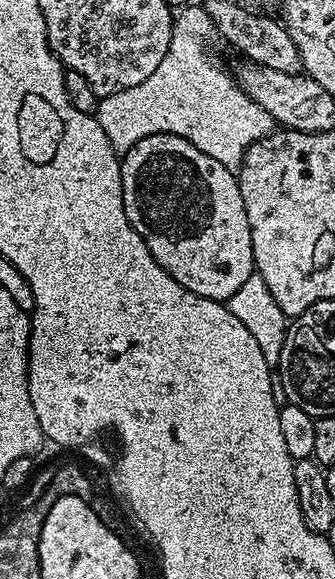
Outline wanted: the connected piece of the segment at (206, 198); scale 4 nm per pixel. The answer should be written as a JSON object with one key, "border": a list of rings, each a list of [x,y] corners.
{"border":[[[150,134],[150,138],[142,138],[142,142],[134,145],[129,152],[123,153],[120,161],[120,173],[122,174],[122,202],[126,206],[126,218],[130,222],[130,226],[134,226],[134,230],[142,238],[142,242],[146,242],[150,254],[154,254],[154,262],[158,262],[158,266],[162,266],[162,270],[166,270],[166,274],[170,274],[170,278],[174,278],[174,282],[186,286],[186,290],[190,290],[202,298],[226,302],[232,297],[234,290],[238,290],[238,286],[242,286],[242,282],[246,282],[246,278],[253,276],[254,254],[250,238],[250,222],[246,218],[246,206],[242,202],[240,182],[233,169],[222,166],[222,162],[210,158],[210,154],[202,154],[202,150],[198,150],[198,146],[186,142],[186,138],[174,134]]]}

